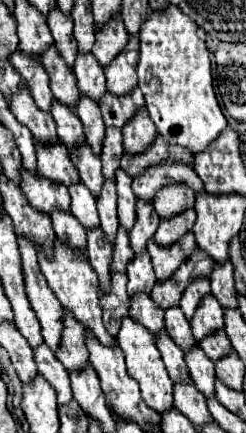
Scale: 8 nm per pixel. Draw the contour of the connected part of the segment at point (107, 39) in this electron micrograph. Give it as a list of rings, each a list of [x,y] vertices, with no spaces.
[[[111,21],[111,25],[103,29],[103,33],[95,33],[95,35],[97,35],[97,41],[95,41],[93,57],[105,69],[125,49],[129,35],[123,27],[123,21]]]

